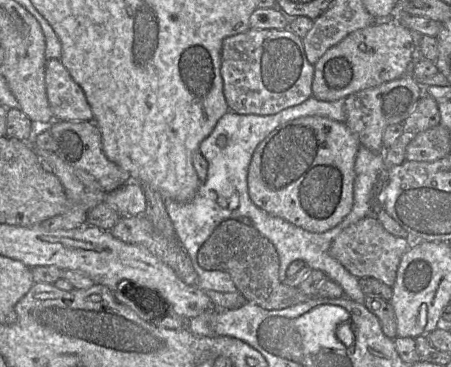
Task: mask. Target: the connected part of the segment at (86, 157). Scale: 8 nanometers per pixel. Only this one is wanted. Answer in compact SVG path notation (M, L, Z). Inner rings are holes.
M54 121L49 131L56 142L56 155L66 164L92 175L106 193L131 180L127 171L105 156L100 131L93 121Z

